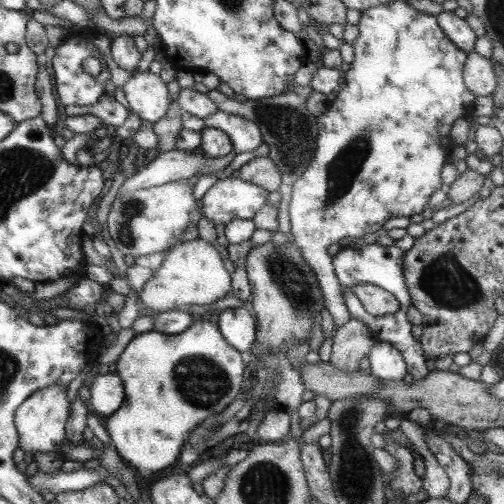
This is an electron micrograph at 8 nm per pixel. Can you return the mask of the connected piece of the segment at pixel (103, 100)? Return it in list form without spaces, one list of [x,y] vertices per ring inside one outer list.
[[[105,92],[93,105],[66,105],[64,112],[67,117],[83,116],[83,114],[97,116],[99,121],[103,123],[103,126],[107,126],[110,129],[124,124],[128,116],[127,108],[123,101],[113,96],[105,96]]]

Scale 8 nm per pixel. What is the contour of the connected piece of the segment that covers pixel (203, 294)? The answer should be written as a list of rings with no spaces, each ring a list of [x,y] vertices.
[[[198,237],[169,248],[165,252],[161,266],[153,271],[153,275],[145,282],[137,297],[141,302],[141,308],[156,315],[157,312],[185,309],[191,304],[197,306],[212,304],[229,291],[231,291],[231,278],[223,267],[220,254],[214,248],[213,242],[206,242]]]

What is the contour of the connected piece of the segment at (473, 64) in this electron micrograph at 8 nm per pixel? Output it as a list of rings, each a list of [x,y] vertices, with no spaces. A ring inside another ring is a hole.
[[[475,51],[466,53],[462,80],[465,89],[473,97],[485,96],[489,99],[495,89],[496,79],[490,58],[485,58]]]

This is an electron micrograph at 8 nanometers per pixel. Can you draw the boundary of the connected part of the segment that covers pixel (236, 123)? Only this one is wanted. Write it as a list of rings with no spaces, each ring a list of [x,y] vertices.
[[[216,111],[202,122],[206,128],[222,131],[230,139],[235,154],[253,151],[262,144],[259,128],[243,117]]]

